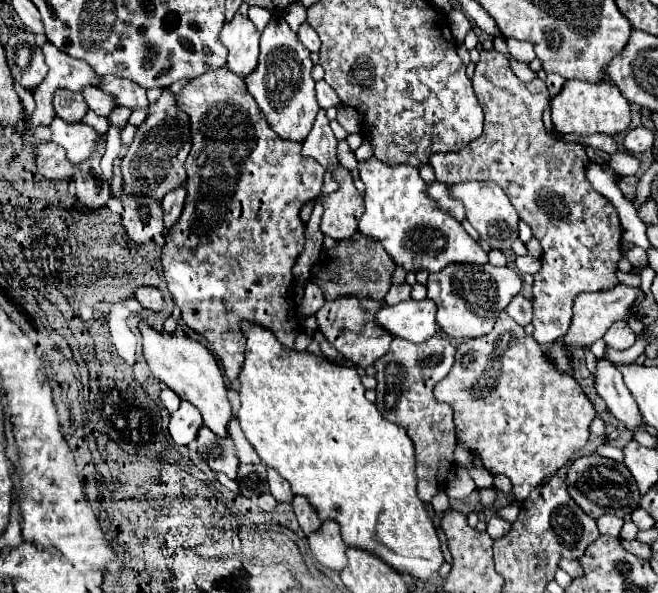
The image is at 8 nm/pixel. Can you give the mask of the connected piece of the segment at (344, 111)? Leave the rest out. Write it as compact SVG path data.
M337 106L337 122L349 132L349 134L361 134L361 120L363 114L355 108L347 108L347 106Z

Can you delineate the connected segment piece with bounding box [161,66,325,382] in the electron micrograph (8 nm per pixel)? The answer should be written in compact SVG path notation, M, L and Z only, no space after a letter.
M227 66L223 68L217 68L213 72L205 72L203 76L197 76L193 78L179 94L177 94L177 106L183 110L183 112L189 112L191 116L191 128L193 128L193 148L189 152L189 158L187 158L187 200L185 200L185 208L183 208L183 214L181 218L169 228L169 232L165 234L165 246L161 250L161 260L163 260L163 268L165 268L165 282L167 282L167 288L175 300L175 304L179 306L181 310L181 320L195 332L199 332L207 344L209 344L209 350L221 360L223 364L223 370L225 370L225 376L233 382L237 380L239 376L239 370L241 370L241 364L243 364L243 358L245 358L245 342L241 332L239 332L239 322L241 320L251 320L251 322L259 322L261 326L273 330L279 338L279 342L285 346L285 348L291 348L299 330L301 330L301 324L297 320L297 306L293 302L293 294L295 294L295 276L293 276L293 266L297 264L297 258L301 256L303 248L305 248L305 222L301 220L299 212L303 208L305 202L317 198L321 194L321 184L323 184L323 174L325 174L325 168L315 160L315 158L309 158L309 156L303 156L301 154L301 148L303 148L303 140L301 142L295 142L295 140L285 140L281 138L279 134L273 132L273 128L267 124L267 118L265 114L259 110L255 98L249 94L247 86L245 86L245 80L237 74L233 74Z

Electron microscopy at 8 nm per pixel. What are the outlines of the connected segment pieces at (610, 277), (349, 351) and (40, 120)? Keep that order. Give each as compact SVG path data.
M493 48L481 50L481 60L473 74L473 88L485 112L483 134L459 152L431 154L429 164L433 166L437 180L445 184L457 184L467 180L491 180L499 184L513 202L519 218L529 224L533 236L543 246L541 272L537 272L533 282L533 338L539 344L551 344L567 334L573 318L573 302L581 292L599 292L617 284L615 270L621 258L623 234L619 214L615 206L603 194L599 194L587 180L585 172L589 166L589 156L585 154L585 146L579 142L559 142L545 132L541 116L545 108L549 108L551 96L543 80L535 78L527 84L521 82L509 64L509 58Z
M341 296L337 300L323 304L323 308L317 312L317 324L319 324L319 330L325 334L325 338L345 358L353 360L361 368L369 368L375 364L377 358L385 356L385 352L389 352L389 344L393 340L393 334L389 334L389 330L377 326L377 322L375 322L375 316L383 306L385 306L383 300Z
M45 42L43 56L49 66L49 72L45 80L35 90L35 112L29 118L31 126L49 126L55 118L53 110L53 92L57 88L67 88L73 92L83 92L85 86L95 86L101 82L101 76L83 60L65 56L65 52L59 52L53 44Z

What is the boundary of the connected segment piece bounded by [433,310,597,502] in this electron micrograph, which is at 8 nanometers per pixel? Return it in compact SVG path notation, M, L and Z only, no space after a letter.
M505 310L499 314L489 334L469 338L459 344L451 372L445 376L445 380L441 380L441 384L437 384L433 394L437 400L449 402L453 406L457 440L471 452L479 454L491 474L509 476L515 498L521 502L525 496L529 496L531 488L543 484L587 444L589 424L597 414L577 380L569 374L557 372L545 360L541 346L531 336L527 336L523 326L519 326Z

